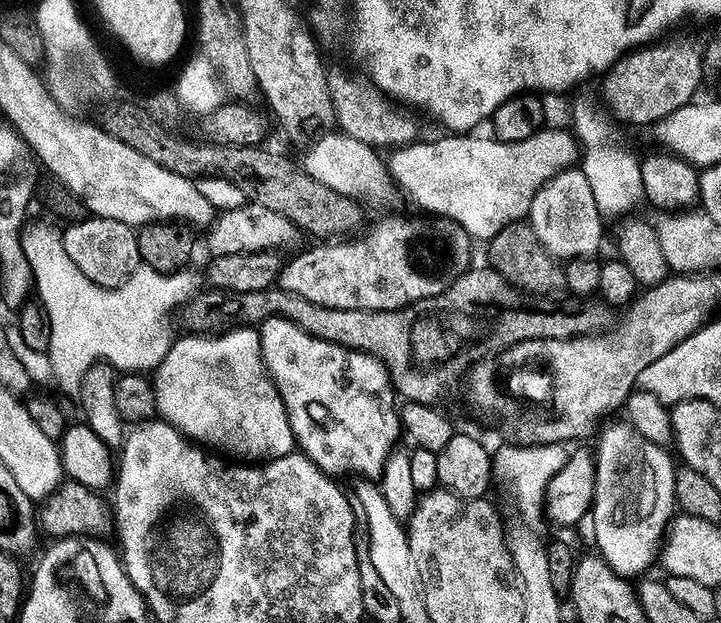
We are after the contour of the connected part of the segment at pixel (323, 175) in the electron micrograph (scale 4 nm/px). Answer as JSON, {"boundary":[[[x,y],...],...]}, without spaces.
{"boundary":[[[339,130],[332,131],[313,139],[316,141],[313,142],[312,149],[305,154],[304,161],[302,160],[304,171],[318,182],[330,186],[331,190],[346,196],[363,198],[362,196],[382,195],[388,184],[390,186],[390,175],[385,161],[380,161],[380,156],[376,153],[379,151],[371,144],[358,142],[358,138],[350,138]]]}

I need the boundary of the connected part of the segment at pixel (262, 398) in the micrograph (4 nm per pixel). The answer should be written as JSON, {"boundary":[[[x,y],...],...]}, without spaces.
{"boundary":[[[232,326],[227,330],[221,330],[215,334],[184,334],[184,337],[177,339],[172,348],[166,354],[165,358],[154,369],[154,387],[156,390],[156,410],[163,419],[180,432],[181,436],[189,441],[195,442],[200,446],[209,446],[213,444],[216,448],[225,448],[229,452],[227,455],[232,458],[239,458],[244,462],[267,462],[277,460],[288,455],[293,451],[294,441],[288,415],[284,409],[284,403],[280,397],[280,392],[276,385],[272,383],[272,377],[269,376],[267,368],[264,367],[264,359],[260,353],[260,334],[252,326]]]}

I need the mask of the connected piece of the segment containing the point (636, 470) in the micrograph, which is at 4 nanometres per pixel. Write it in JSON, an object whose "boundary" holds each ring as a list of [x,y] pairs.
{"boundary":[[[628,422],[601,427],[598,432],[600,441],[594,447],[596,458],[596,489],[592,499],[592,532],[596,535],[595,551],[604,561],[625,578],[639,577],[658,560],[658,553],[666,535],[666,529],[677,511],[674,482],[676,468],[668,457],[668,448],[654,441],[648,441]]]}

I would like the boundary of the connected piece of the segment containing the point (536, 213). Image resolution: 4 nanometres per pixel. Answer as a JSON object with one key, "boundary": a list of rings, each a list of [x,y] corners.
{"boundary":[[[579,166],[564,169],[541,186],[538,194],[534,194],[532,209],[528,211],[526,220],[532,225],[534,234],[538,234],[538,240],[542,242],[544,249],[561,262],[577,260],[579,256],[595,257],[600,243],[604,240],[605,221],[598,210],[598,202],[594,202],[594,193],[590,190],[590,182],[586,182],[586,174]]]}

